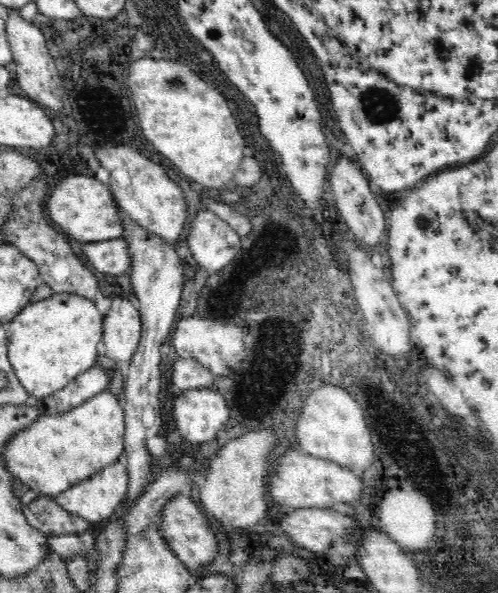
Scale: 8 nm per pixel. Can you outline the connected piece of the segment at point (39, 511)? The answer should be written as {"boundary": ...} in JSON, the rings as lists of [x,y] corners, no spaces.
{"boundary":[[[40,496],[31,501],[29,504],[22,506],[22,512],[26,520],[32,527],[36,528],[46,536],[70,535],[88,531],[88,526],[94,526],[91,522],[84,520],[82,517],[70,514],[64,510],[54,498]]]}

